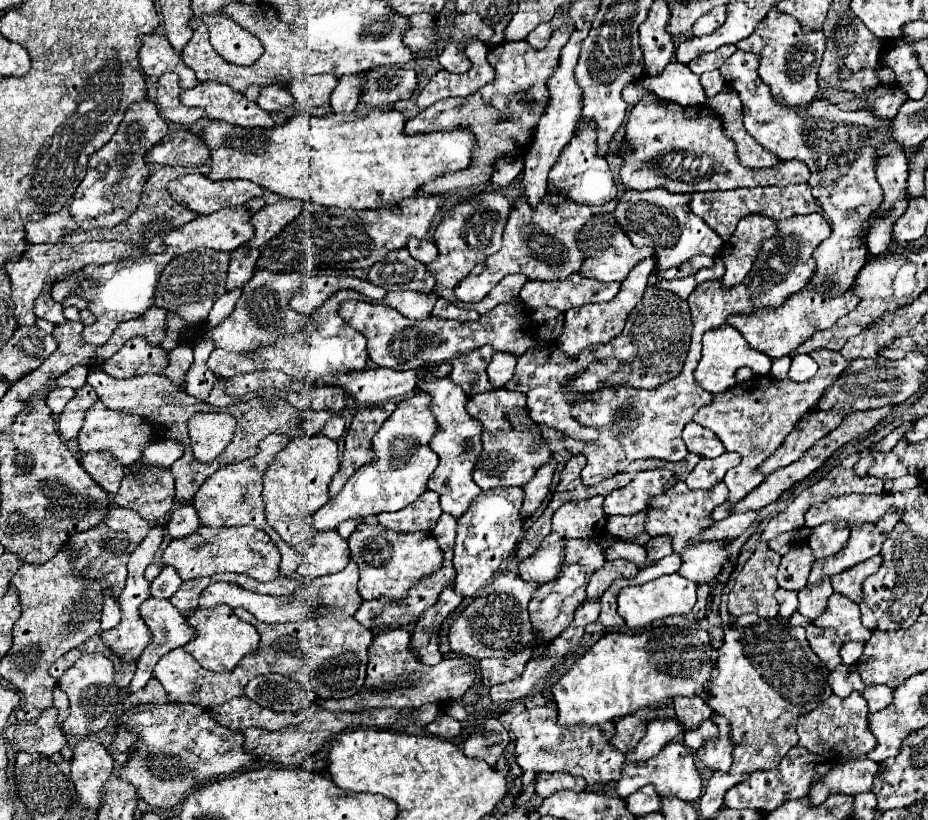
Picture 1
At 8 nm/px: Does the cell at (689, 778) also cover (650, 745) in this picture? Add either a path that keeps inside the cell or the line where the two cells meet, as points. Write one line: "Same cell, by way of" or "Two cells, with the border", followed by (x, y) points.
Two cells, with the border (626, 764), (638, 763), (638, 761), (644, 762), (645, 760), (649, 760), (649, 758), (656, 756), (667, 744), (669, 744), (669, 742), (672, 742)

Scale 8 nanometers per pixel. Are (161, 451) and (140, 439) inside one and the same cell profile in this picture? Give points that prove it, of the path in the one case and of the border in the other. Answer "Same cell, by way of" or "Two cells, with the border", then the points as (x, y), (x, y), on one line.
Two cells, with the border (132, 466), (137, 460), (140, 460), (143, 452), (149, 446), (152, 446), (160, 439)

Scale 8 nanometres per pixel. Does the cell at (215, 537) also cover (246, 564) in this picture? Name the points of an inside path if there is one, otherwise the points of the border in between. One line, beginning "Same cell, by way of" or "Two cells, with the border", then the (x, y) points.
Same cell, by way of (242, 549)

